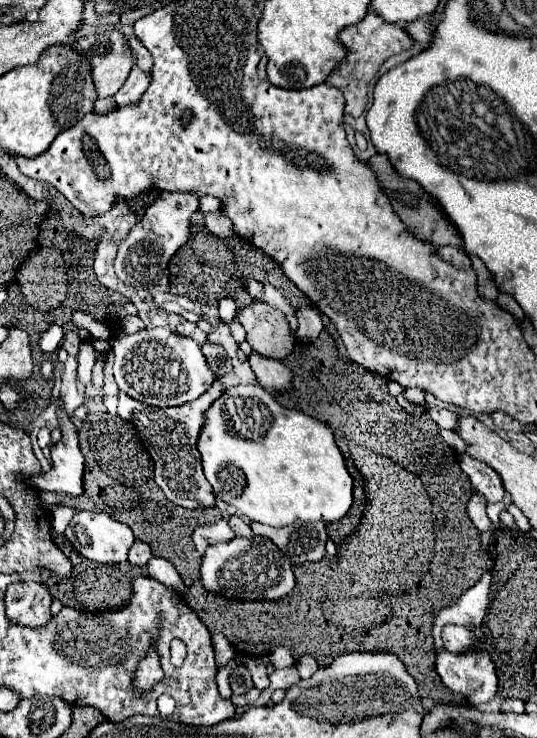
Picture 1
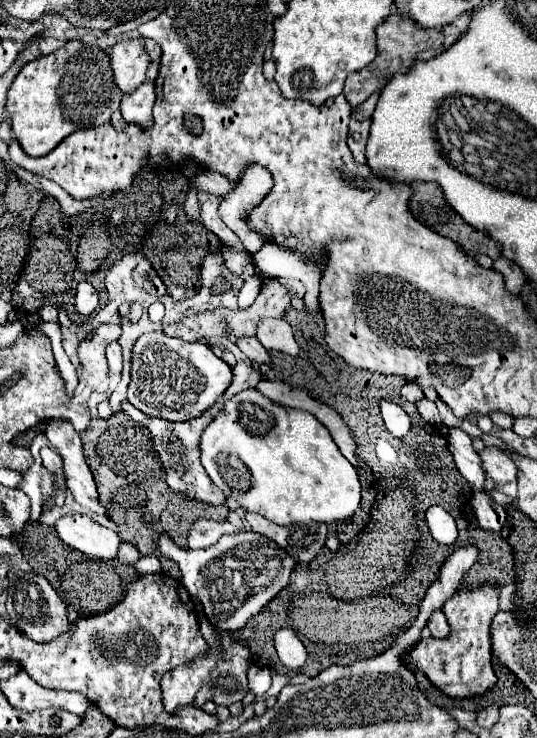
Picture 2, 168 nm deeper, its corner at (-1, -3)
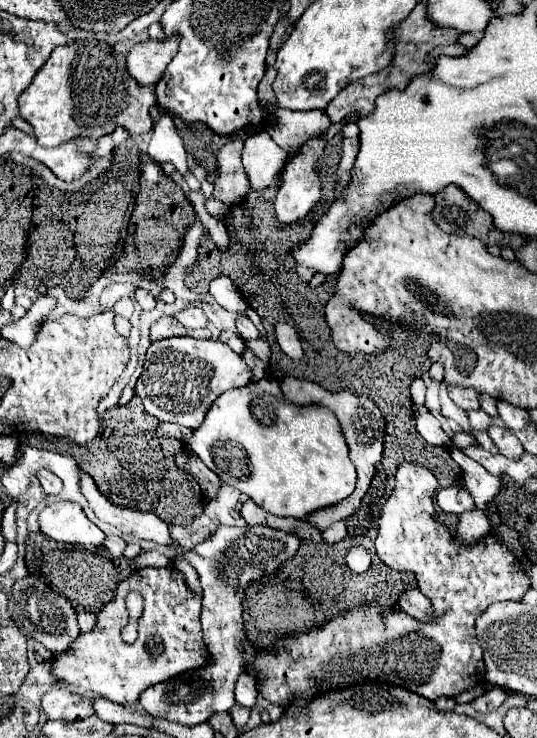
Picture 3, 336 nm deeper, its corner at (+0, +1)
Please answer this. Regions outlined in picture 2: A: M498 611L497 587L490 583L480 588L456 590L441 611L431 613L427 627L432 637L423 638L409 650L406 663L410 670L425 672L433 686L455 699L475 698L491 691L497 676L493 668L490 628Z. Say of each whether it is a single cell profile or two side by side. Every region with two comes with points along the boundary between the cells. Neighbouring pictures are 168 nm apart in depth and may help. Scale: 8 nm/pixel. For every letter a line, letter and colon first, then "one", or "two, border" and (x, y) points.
A: two, border (440, 611), (447, 620), (450, 632), (444, 639), (432, 637)

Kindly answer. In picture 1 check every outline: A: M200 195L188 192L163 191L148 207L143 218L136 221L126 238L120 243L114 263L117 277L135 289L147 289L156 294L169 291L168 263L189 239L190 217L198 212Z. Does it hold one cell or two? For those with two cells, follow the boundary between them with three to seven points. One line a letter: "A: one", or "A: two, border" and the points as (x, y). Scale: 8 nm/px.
A: one

